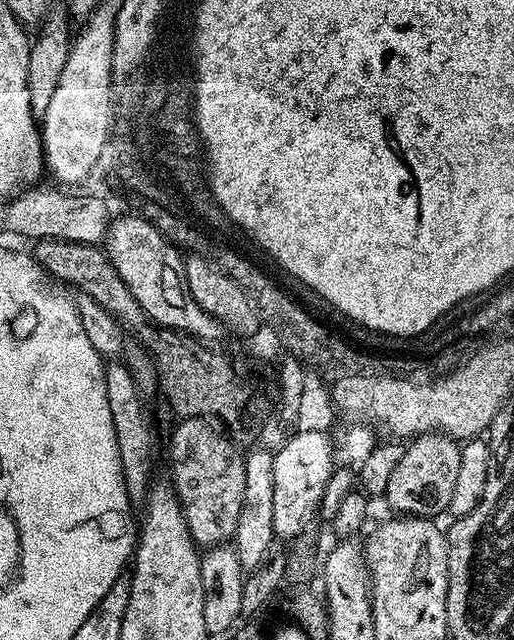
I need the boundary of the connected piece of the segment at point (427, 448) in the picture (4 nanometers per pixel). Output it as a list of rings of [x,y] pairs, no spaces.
[[[424,434],[411,438],[405,449],[384,492],[387,505],[399,516],[438,517],[441,511],[449,512],[456,477],[460,474],[462,449],[459,440],[447,434]]]

